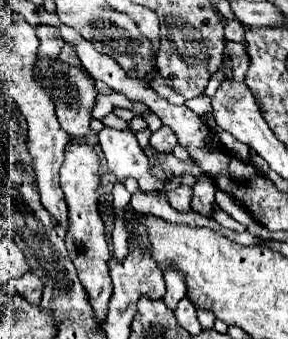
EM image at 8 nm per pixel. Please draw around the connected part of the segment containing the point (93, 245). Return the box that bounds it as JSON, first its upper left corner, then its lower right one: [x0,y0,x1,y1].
[61,143,113,321]

